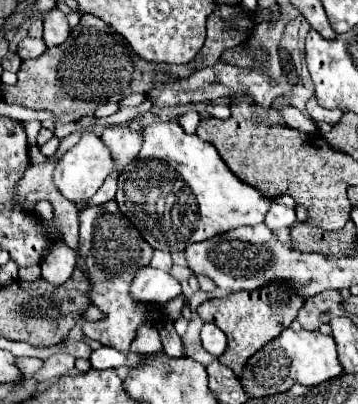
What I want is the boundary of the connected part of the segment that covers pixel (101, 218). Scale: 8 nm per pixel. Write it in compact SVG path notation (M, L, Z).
M111 199L103 205L85 207L79 211L79 225L81 225L81 239L79 249L85 257L85 263L91 273L93 291L89 293L91 303L99 307L107 317L95 323L85 323L85 335L91 339L101 341L101 345L113 347L121 353L129 353L129 345L135 337L135 331L145 321L157 321L159 311L155 305L135 303L129 295L129 285L135 271L143 265L149 265L153 249L151 245L139 235L137 229L131 227L127 217L119 211L117 201Z

